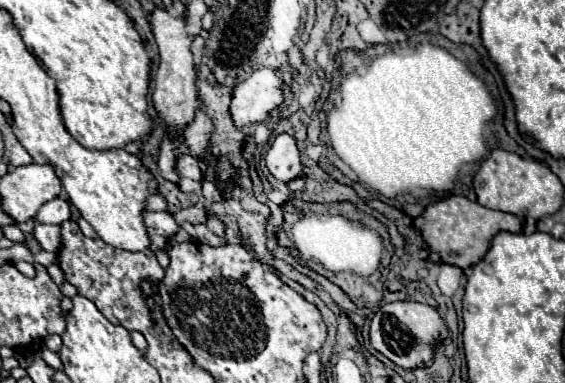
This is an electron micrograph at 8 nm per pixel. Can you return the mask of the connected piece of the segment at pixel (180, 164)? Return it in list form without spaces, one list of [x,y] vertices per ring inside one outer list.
[[[183,154],[183,156],[177,158],[175,170],[181,178],[191,178],[191,180],[197,180],[197,182],[201,182],[201,178],[203,178],[201,168],[199,168],[199,160],[189,156],[189,154]]]

